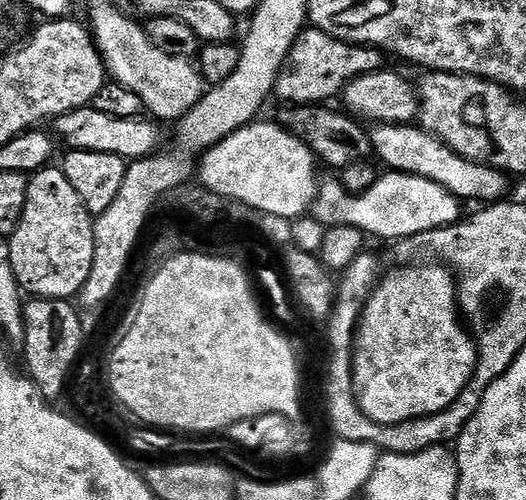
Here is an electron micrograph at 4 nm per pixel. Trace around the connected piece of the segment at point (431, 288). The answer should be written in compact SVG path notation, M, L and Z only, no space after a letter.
M435 264L427 270L424 274L418 274L418 269L407 268L403 274L403 278L409 285L403 290L403 314L399 314L394 318L391 314L375 314L371 312L364 313L359 320L359 329L355 335L355 348L353 351L353 373L355 375L355 399L361 408L361 412L365 416L369 416L369 420L373 420L377 424L401 424L408 422L414 418L424 418L425 416L433 416L437 412L441 412L445 408L449 408L457 400L457 396L461 396L463 389L469 384L469 380L475 371L475 365L479 359L479 351L477 343L469 333L468 327L461 321L460 311L457 309L457 282L453 277L450 269L444 268L442 265Z

